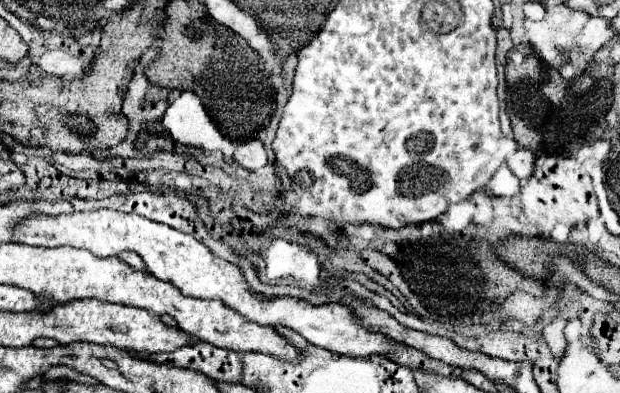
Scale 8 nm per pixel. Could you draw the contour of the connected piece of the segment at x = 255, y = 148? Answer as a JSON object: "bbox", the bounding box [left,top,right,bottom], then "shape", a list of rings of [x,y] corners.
{"bbox":[234,139,268,171],"shape":[[[252,139],[252,141],[246,141],[246,143],[240,143],[236,153],[234,153],[234,159],[250,169],[250,171],[256,171],[260,167],[264,167],[268,161],[266,161],[266,151],[264,151],[264,145],[260,139]]]}

